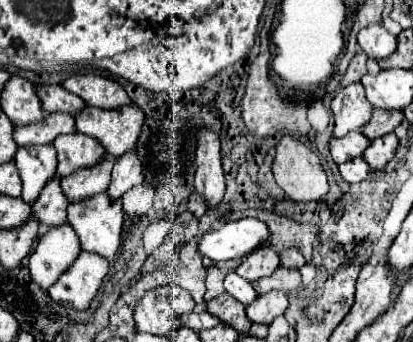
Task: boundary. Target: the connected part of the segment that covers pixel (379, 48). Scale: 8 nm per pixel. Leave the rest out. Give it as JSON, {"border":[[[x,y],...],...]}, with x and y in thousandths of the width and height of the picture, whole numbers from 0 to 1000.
{"border":[[[910,67],[867,91],[867,132],[896,173],[935,173],[959,149],[959,108],[925,67]]]}

